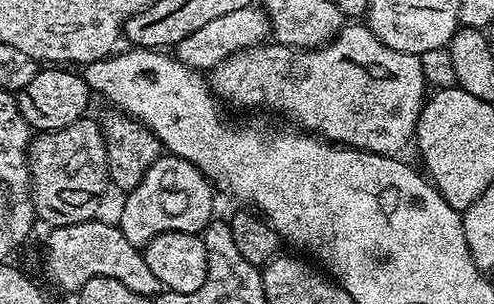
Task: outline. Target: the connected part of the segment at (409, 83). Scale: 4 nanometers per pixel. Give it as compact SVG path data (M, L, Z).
M346 24L342 26L339 33L326 46L319 46L316 50L293 50L289 46L282 46L280 44L269 45L262 44L241 50L238 54L233 54L227 60L223 60L217 66L214 66L211 71L212 93L226 103L228 103L227 101L234 102L235 105L246 106L249 110L257 110L260 106L265 110L274 110L275 113L282 114L285 118L290 118L293 121L290 123L294 127L300 128L302 131L316 137L323 138L326 142L331 142L338 146L348 146L350 150L366 150L372 154L397 156L402 153L400 150L408 142L410 145L414 141L417 132L417 121L427 97L425 77L423 76L423 68L421 67L421 60L418 55L395 52L395 48L387 48L387 44L383 44L383 40L376 38L369 30L368 25L365 24Z

